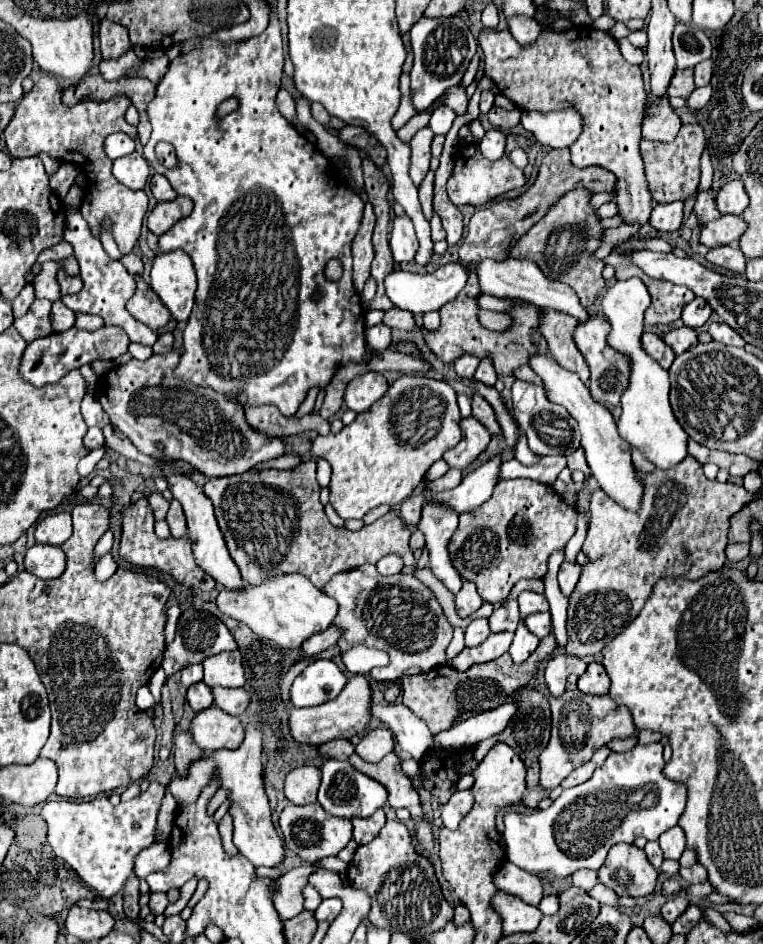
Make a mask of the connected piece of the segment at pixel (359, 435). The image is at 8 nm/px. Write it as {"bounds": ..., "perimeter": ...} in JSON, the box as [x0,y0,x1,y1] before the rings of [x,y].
{"bounds":[310,373,462,519],"perimeter":[[[416,373],[398,377],[382,399],[338,435],[318,435],[310,453],[332,465],[330,503],[336,513],[342,519],[362,519],[378,505],[396,505],[410,497],[430,465],[462,439],[460,419],[456,391],[446,381]]]}

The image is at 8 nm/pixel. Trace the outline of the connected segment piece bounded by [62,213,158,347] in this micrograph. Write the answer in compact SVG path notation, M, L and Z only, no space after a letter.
M70 213L66 215L66 229L64 229L64 239L68 243L72 243L74 247L74 257L80 263L80 279L84 283L82 291L76 295L66 295L62 297L64 305L76 313L92 313L104 319L106 325L118 325L126 331L126 335L130 337L132 343L142 343L142 345L154 345L158 339L158 333L154 333L150 327L146 327L144 323L136 321L128 309L126 303L128 299L134 295L136 291L136 283L134 277L124 269L124 265L120 261L112 261L108 259L108 255L104 255L102 243L100 239L96 239L90 229L88 223L82 219L80 213Z

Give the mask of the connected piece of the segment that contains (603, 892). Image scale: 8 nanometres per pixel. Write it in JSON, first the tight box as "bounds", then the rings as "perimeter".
{"bounds":[590,883,620,907],"perimeter":[[[598,883],[592,891],[590,891],[590,895],[594,897],[594,899],[598,899],[600,903],[604,903],[604,905],[612,905],[612,907],[620,907],[620,903],[618,903],[618,895],[612,891],[612,889],[608,889],[606,885],[602,885],[602,883]]]}

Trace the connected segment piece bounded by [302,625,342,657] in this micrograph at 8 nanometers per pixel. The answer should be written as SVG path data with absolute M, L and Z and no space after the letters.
M332 625L332 627L328 627L326 631L322 631L322 633L318 633L318 635L312 635L312 639L308 639L308 643L304 643L302 651L304 651L308 657L312 657L312 655L316 655L316 653L320 653L320 651L336 645L338 639L340 639L340 635L342 635L340 627Z

